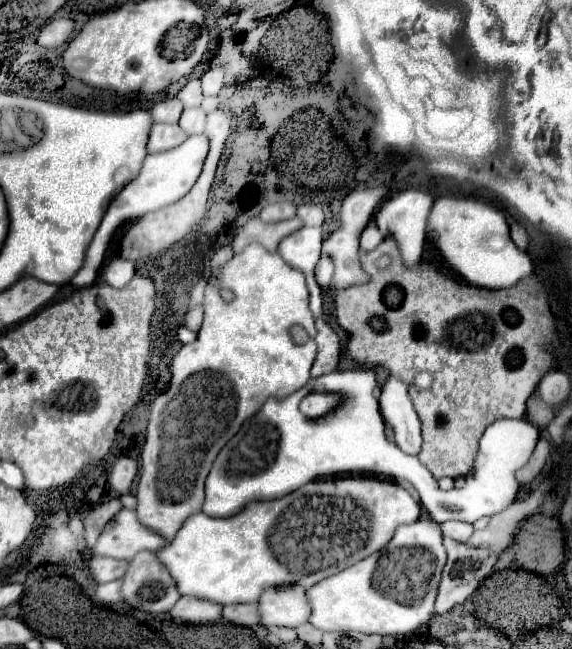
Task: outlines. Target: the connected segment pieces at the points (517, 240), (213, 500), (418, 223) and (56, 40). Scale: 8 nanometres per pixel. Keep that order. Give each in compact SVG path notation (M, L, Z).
M511 225L511 239L513 239L513 243L521 249L521 251L525 251L527 249L527 233L525 233L525 229L521 227L521 225Z
M353 369L353 371L333 371L329 375L311 379L305 387L307 393L337 393L341 395L341 403L331 409L327 415L309 419L299 411L299 401L303 393L289 395L289 399L267 399L255 419L263 419L273 425L279 433L277 451L273 463L257 473L229 473L227 465L231 459L231 451L235 443L227 443L217 455L211 473L205 481L205 503L203 513L209 517L233 517L251 501L271 501L277 497L285 497L297 487L337 473L355 473L355 475L377 475L383 479L407 479L417 485L417 493L421 497L423 507L429 511L431 519L437 523L443 521L465 521L479 519L481 515L489 515L493 511L493 487L489 483L481 483L481 475L477 475L477 489L473 487L473 495L445 495L437 487L435 477L429 473L425 465L415 455L405 455L395 443L385 437L385 423L379 413L379 403L373 397L375 389L375 373L371 369Z
M411 187L407 191L401 191L395 197L389 197L375 215L375 221L377 221L377 227L381 229L381 233L385 237L395 239L405 267L413 267L421 261L423 247L425 247L425 225L427 225L427 217L431 213L431 207L433 207L433 197L427 191Z
M49 19L37 31L37 43L41 47L61 47L71 39L75 23L71 19Z

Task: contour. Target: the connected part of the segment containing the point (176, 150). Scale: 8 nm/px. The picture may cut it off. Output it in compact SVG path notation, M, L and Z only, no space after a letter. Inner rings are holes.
M193 135L193 137L187 137L185 143L165 151L165 153L149 153L145 157L145 163L141 167L141 173L137 175L137 179L129 181L121 191L119 195L115 195L115 199L109 203L109 209L93 237L93 241L89 243L89 249L87 249L87 255L85 255L85 263L83 267L77 271L77 275L71 279L71 283L75 287L87 287L95 281L97 277L97 269L103 265L103 259L105 259L105 253L107 253L107 245L109 245L109 239L111 235L115 233L115 229L125 223L125 221L135 221L139 219L141 215L149 213L149 211L157 211L169 203L175 203L179 201L191 187L193 183L197 181L201 169L203 169L203 161L207 157L207 151L209 151L209 141L205 135Z

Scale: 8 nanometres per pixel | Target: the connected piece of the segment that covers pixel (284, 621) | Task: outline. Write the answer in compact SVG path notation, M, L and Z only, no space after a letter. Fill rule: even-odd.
M301 585L269 587L261 593L259 609L261 625L271 627L299 627L309 619L309 603Z

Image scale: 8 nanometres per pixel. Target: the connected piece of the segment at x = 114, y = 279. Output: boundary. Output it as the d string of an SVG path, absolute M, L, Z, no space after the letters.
M113 257L105 271L103 271L103 279L107 285L115 287L115 289L121 289L125 287L135 275L135 269L133 269L133 261L129 259L121 259L121 257Z

